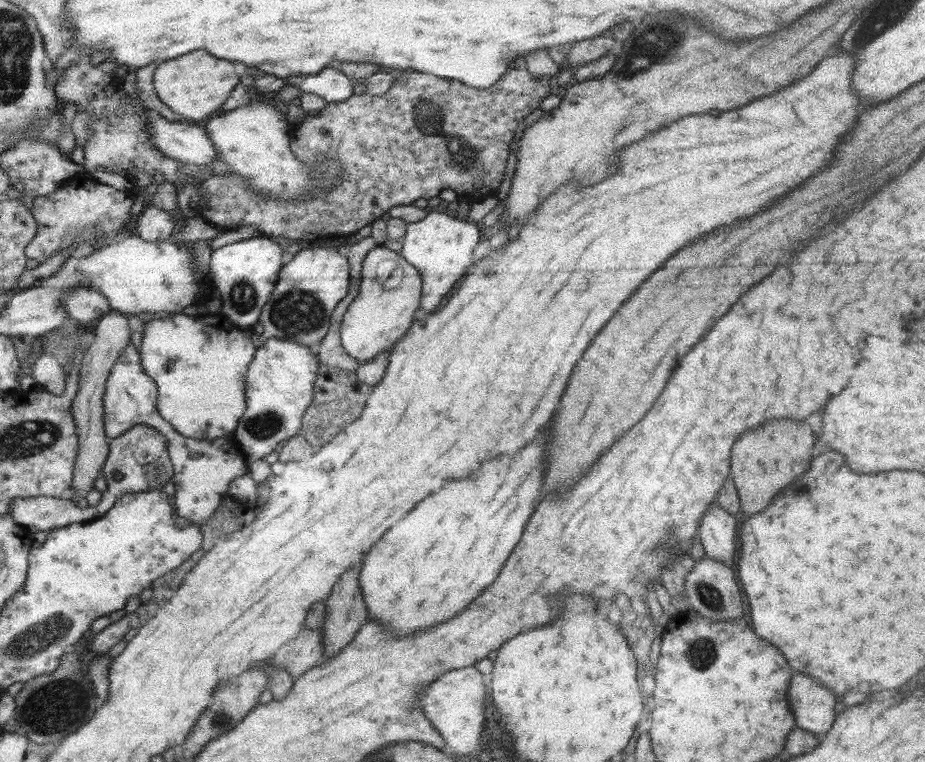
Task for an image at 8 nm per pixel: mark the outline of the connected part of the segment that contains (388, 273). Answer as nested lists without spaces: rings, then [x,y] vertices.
[[[377,244],[368,252],[361,274],[362,283],[359,294],[354,298],[354,302],[348,306],[340,329],[343,347],[350,356],[356,358],[360,363],[370,361],[382,352],[390,352],[398,340],[402,340],[412,325],[414,312],[420,308],[421,297],[421,278],[418,270],[415,270],[401,254],[397,254],[383,245]]]

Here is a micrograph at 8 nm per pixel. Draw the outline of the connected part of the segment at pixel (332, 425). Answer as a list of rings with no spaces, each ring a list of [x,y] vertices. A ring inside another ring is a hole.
[[[318,362],[312,390],[313,398],[302,415],[302,427],[297,434],[308,440],[314,449],[332,442],[338,432],[343,431],[347,424],[354,422],[363,413],[370,391],[368,384],[358,380],[355,370],[326,366]]]

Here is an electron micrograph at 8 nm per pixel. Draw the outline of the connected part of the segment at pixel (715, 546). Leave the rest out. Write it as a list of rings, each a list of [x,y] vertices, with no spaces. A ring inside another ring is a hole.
[[[712,501],[706,509],[698,527],[700,542],[705,550],[705,556],[726,564],[732,562],[736,548],[736,523],[739,518]]]

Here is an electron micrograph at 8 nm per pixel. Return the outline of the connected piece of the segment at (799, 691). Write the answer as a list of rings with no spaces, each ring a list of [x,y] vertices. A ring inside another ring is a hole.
[[[796,674],[788,690],[788,702],[796,716],[796,724],[808,732],[828,732],[834,722],[836,698],[806,674]]]

